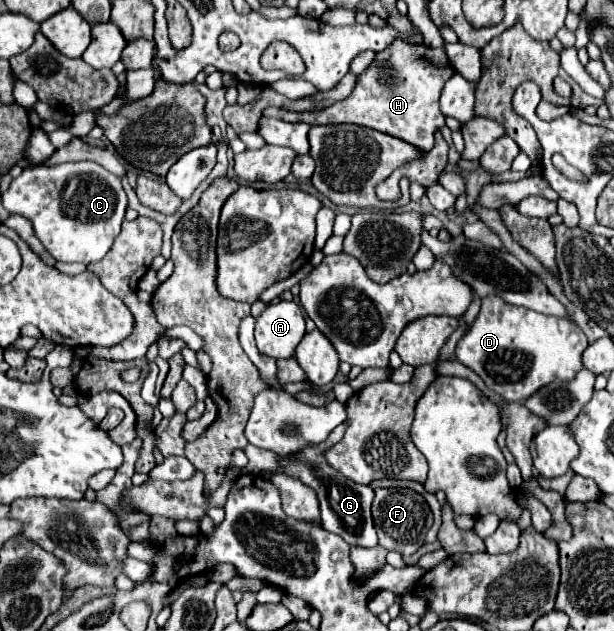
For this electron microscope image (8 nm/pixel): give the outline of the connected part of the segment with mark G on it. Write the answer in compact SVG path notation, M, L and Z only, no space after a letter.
M314 445L314 447L308 447L304 451L298 451L296 461L286 461L284 459L282 461L284 473L300 479L302 483L306 483L308 487L312 487L316 491L318 501L320 501L320 511L322 511L322 527L340 535L350 545L360 545L360 547L378 545L376 529L374 529L372 515L370 515L374 489L368 487L368 485L354 483L354 481L338 475L338 471L334 471L332 467L326 467L326 463L320 455L324 449L326 447L322 447L322 445Z

